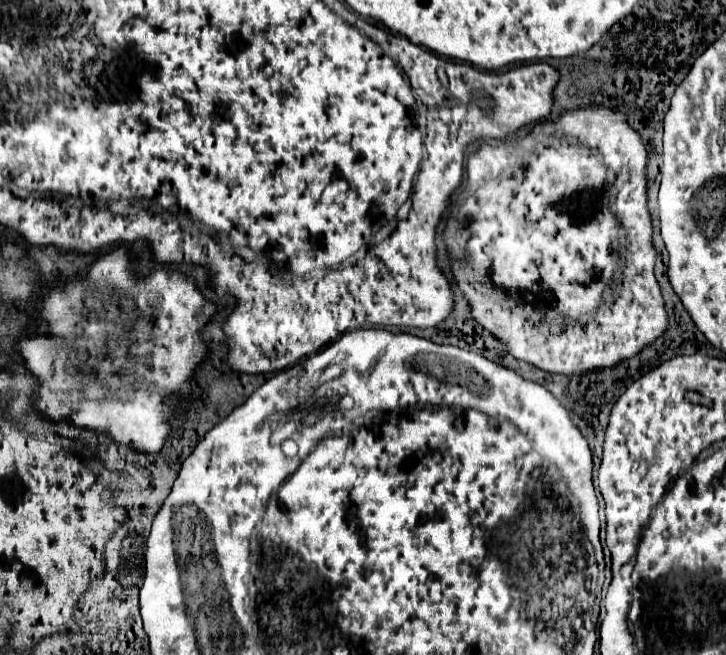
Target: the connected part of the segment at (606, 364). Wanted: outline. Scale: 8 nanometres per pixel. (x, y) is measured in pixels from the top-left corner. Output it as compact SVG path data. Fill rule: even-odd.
M589 103L585 107L575 107L571 111L565 111L557 121L537 123L527 135L515 141L499 143L499 145L483 143L477 151L469 153L465 181L467 181L465 189L453 197L453 203L447 213L447 229L455 231L455 241L465 251L463 261L457 255L460 254L459 252L449 251L449 258L453 261L453 279L456 283L459 282L457 285L471 307L471 317L477 323L481 323L481 327L487 329L495 339L499 339L505 345L505 351L511 353L515 359L525 361L547 373L585 375L585 373L617 367L621 361L635 357L645 347L653 345L653 341L657 341L667 331L669 319L667 319L665 301L661 297L661 289L655 277L657 251L651 241L651 215L647 209L647 149L643 145L641 133L629 125L627 113L611 105ZM465 267L469 271L471 267L479 271L477 283L469 283L467 274L464 272ZM621 269L625 271L625 279L615 283L609 289L609 285L615 281L615 275Z

